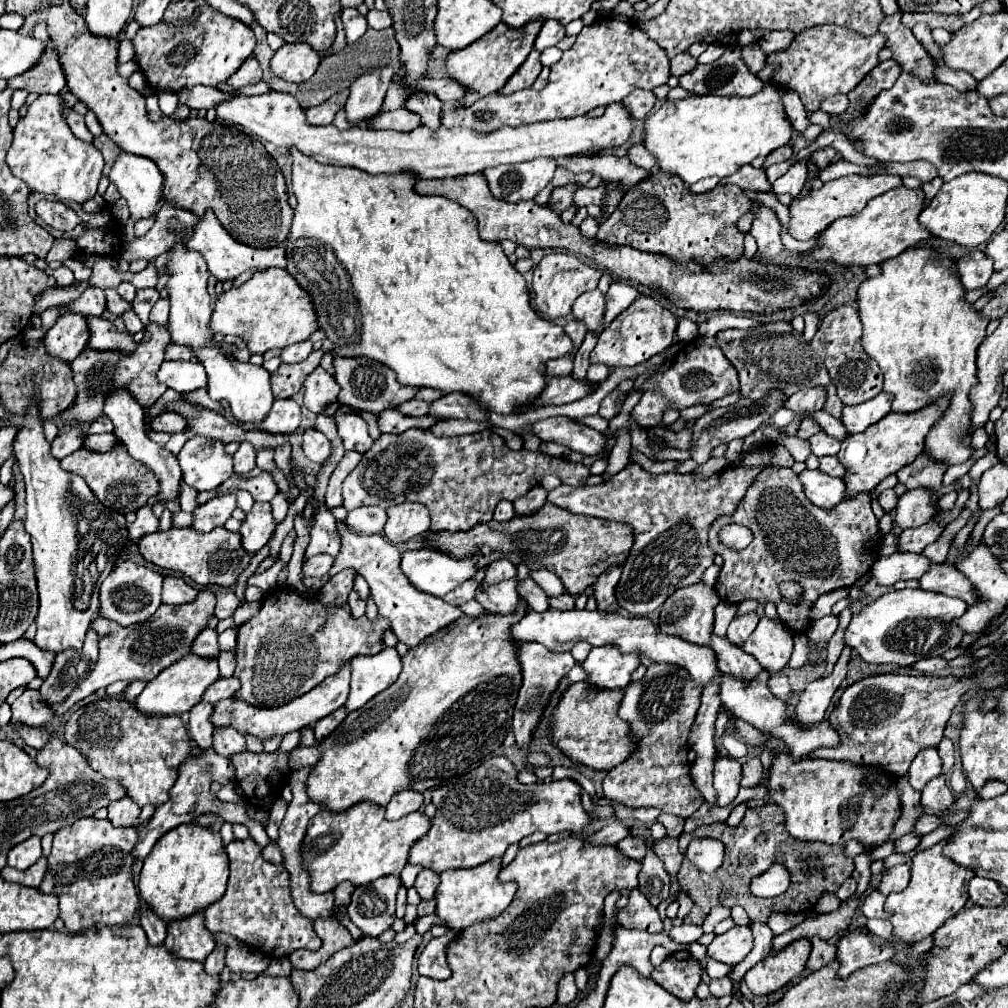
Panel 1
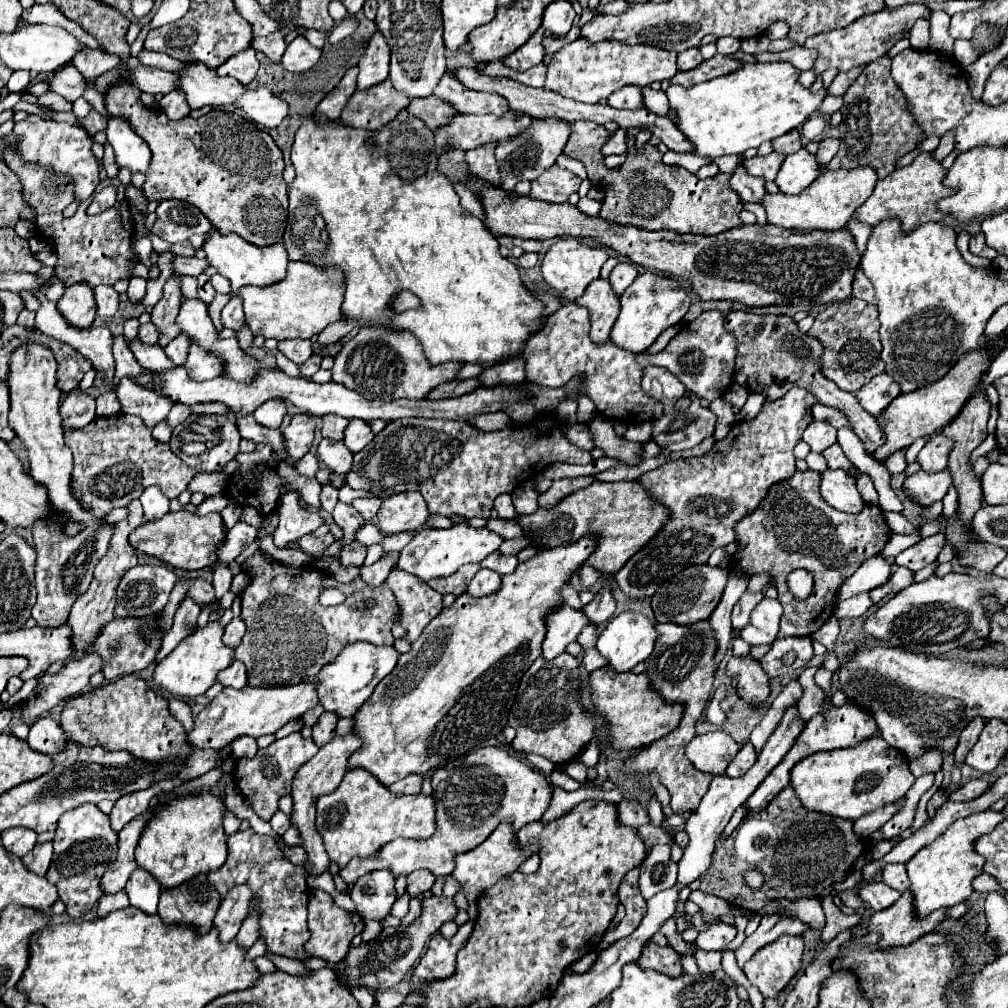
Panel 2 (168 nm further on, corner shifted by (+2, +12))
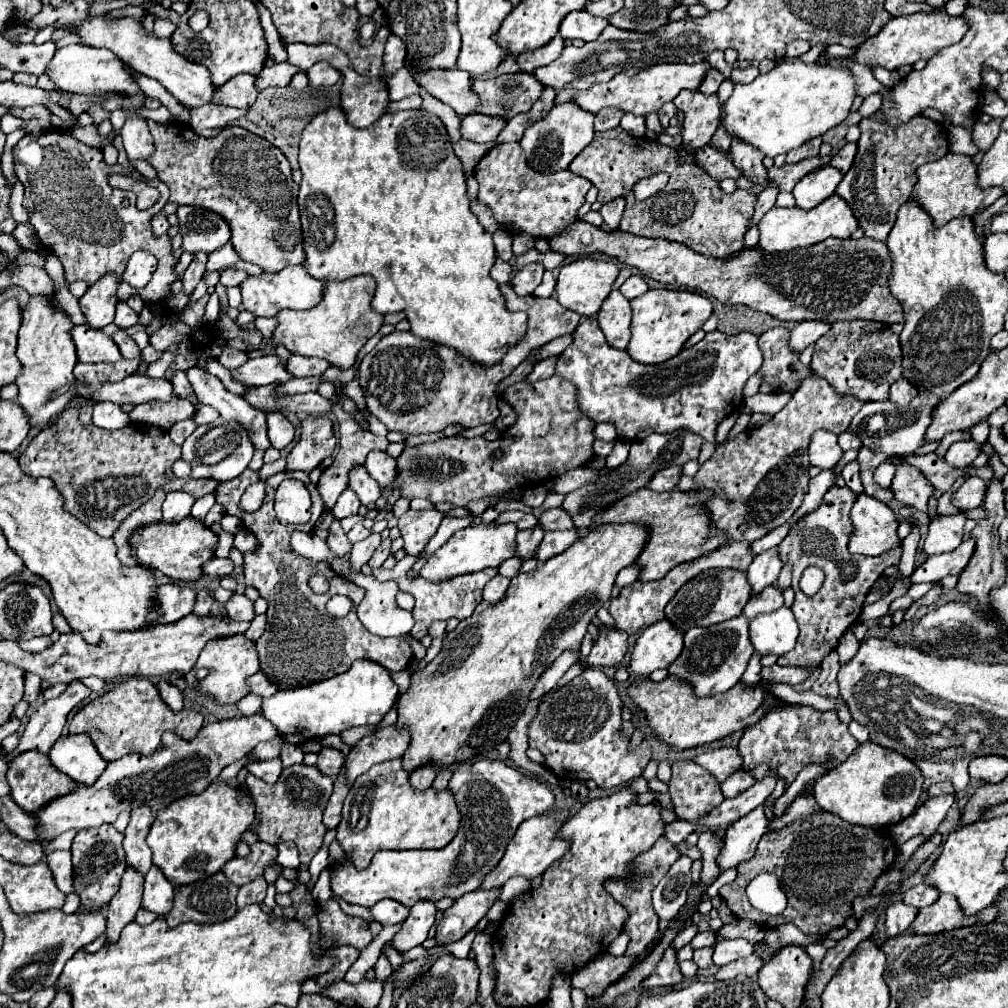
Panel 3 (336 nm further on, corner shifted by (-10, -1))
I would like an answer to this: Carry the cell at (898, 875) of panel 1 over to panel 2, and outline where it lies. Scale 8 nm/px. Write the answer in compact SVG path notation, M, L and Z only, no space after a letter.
M902 863L886 865L884 871L882 871L882 881L886 885L890 885L892 889L898 889L898 891L906 891L908 885L910 885L908 875L906 875L906 867Z

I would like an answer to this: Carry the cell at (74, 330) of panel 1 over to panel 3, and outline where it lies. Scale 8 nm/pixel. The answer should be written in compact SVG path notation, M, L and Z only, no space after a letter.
M104 274L104 278L92 284L80 298L80 308L92 328L102 328L114 320L114 310L118 304L116 290L120 280L122 278L116 278L116 274Z

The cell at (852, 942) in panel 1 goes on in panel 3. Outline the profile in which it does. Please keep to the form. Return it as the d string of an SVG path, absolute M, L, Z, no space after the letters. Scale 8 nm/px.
M940 894L940 898L932 906L922 908L918 912L916 920L912 922L912 930L916 934L938 934L962 926L972 926L982 920L992 922L998 914L1000 914L998 906L986 908L984 912L974 916L960 914L960 906L956 906L956 898L952 898L952 894Z

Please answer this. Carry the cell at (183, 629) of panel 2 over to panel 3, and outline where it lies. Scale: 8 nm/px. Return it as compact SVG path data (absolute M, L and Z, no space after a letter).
M200 590L200 592L198 592L196 606L194 606L194 614L198 614L198 616L208 616L208 614L210 614L210 608L212 608L212 602L214 602L214 596L212 596L208 590Z

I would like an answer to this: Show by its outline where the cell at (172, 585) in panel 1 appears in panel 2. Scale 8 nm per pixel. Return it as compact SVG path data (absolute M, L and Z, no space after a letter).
M184 579L184 583L188 585L188 597L194 603L198 603L200 607L206 605L206 603L216 601L214 587L208 581L204 581L204 579Z

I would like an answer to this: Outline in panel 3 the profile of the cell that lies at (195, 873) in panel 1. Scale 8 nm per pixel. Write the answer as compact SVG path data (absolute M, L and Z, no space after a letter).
M210 782L208 790L204 790L204 794L192 794L192 798L180 798L180 802L172 802L172 806L166 806L162 810L158 810L156 820L152 824L152 830L148 834L148 846L152 848L152 862L166 874L166 878L176 884L188 884L188 882L196 882L202 878L208 878L212 874L216 874L228 860L234 858L234 850L238 844L238 838L242 832L246 832L254 820L254 800L250 798L246 788L240 786L230 786L226 782Z

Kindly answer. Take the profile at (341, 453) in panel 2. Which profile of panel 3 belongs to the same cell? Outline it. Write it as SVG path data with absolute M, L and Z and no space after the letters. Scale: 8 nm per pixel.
M358 466L350 472L350 488L358 494L360 502L366 506L380 498L380 486L364 470L366 470L364 466Z

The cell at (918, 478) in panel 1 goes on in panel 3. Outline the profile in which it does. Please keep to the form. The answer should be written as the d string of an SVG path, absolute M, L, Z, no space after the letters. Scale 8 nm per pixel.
M960 440L954 442L948 452L946 452L946 462L952 466L970 466L974 462L974 458L980 454L980 444L974 440Z

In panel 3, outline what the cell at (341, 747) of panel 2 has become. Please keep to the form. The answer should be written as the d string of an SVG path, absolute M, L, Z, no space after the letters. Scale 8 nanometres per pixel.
M396 724L380 728L370 736L364 736L362 742L358 742L346 756L348 782L354 784L354 780L366 770L370 770L374 764L392 758L402 758L402 752L408 748L408 742L410 730Z

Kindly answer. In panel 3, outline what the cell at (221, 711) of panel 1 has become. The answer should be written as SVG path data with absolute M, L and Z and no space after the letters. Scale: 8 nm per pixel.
M262 712L252 716L212 722L204 726L192 740L184 740L172 732L164 732L156 754L152 756L128 754L120 760L114 760L108 764L106 772L98 778L94 786L78 784L76 792L56 798L48 806L44 806L44 810L36 812L34 816L40 822L38 826L40 836L50 842L52 838L56 838L66 830L84 830L102 824L112 824L116 822L116 816L122 810L134 810L136 806L162 808L172 802L172 794L174 800L186 794L198 794L208 786L208 782L214 782L228 764L240 760L258 742L274 740L274 738L278 738L278 732L272 726L272 722L262 718Z

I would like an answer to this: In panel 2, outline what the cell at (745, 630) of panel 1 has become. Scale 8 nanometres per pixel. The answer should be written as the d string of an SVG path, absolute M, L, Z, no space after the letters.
M746 591L740 597L740 601L732 609L732 627L734 629L740 631L740 629L744 629L744 625L748 625L748 619L750 619L754 607L762 601L762 597L764 597L764 593L750 593L750 591Z

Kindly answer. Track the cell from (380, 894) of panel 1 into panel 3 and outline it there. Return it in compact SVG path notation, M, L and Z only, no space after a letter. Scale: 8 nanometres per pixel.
M380 900L370 910L372 910L376 922L380 922L380 924L398 924L398 922L404 922L408 916L408 908L394 900Z

